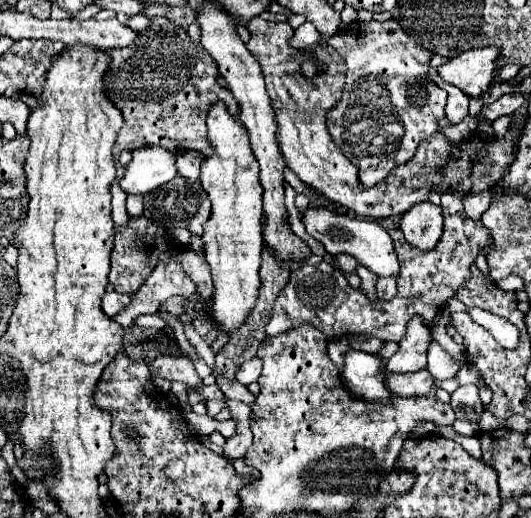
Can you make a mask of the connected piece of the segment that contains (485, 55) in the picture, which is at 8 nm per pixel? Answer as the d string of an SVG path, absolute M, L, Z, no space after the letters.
M497 47L471 49L451 57L437 71L439 71L439 77L463 89L467 95L481 97L493 81L493 73L497 69L495 65L497 57L499 57Z

